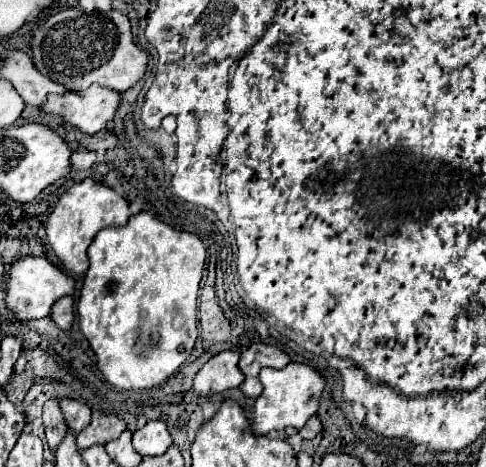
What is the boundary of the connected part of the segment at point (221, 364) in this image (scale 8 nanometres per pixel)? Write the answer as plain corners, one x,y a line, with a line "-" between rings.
224,350
210,358
194,378
194,392
198,396
212,396
242,384
244,374
238,368
238,350

